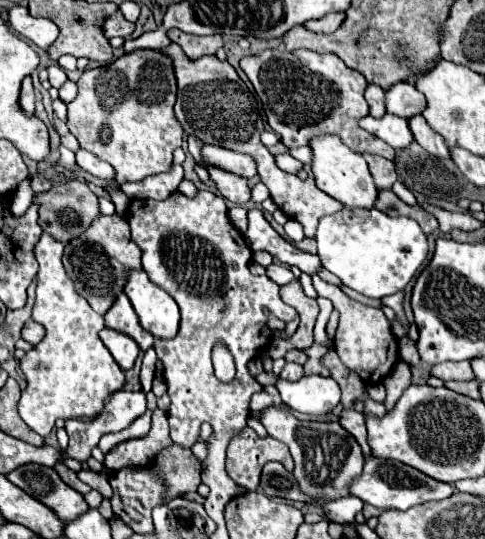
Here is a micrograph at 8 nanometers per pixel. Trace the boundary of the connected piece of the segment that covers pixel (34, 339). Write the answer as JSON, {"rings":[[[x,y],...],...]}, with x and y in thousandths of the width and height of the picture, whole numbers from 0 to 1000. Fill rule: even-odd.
{"rings":[[[72,596],[52,599],[52,607],[47,607],[47,629],[52,633],[60,633],[64,640],[76,640],[89,629],[89,622],[93,622],[93,610],[80,599],[72,599]]]}

